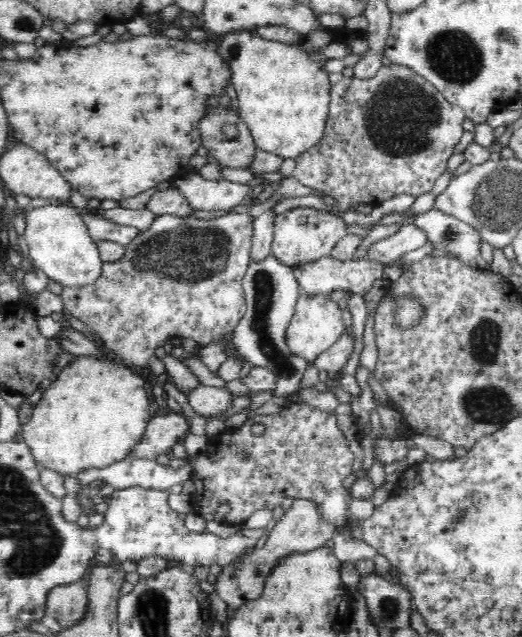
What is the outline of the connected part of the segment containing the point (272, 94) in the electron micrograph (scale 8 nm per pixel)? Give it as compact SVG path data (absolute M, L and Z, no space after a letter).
M246 29L233 30L224 34L219 43L219 52L229 62L233 72L233 87L237 92L240 117L248 127L257 148L271 153L293 158L306 150L323 133L330 108L330 84L325 63L341 59L349 54L350 48L341 41L323 43L317 49L309 49L304 44L290 44L271 41L258 33Z

